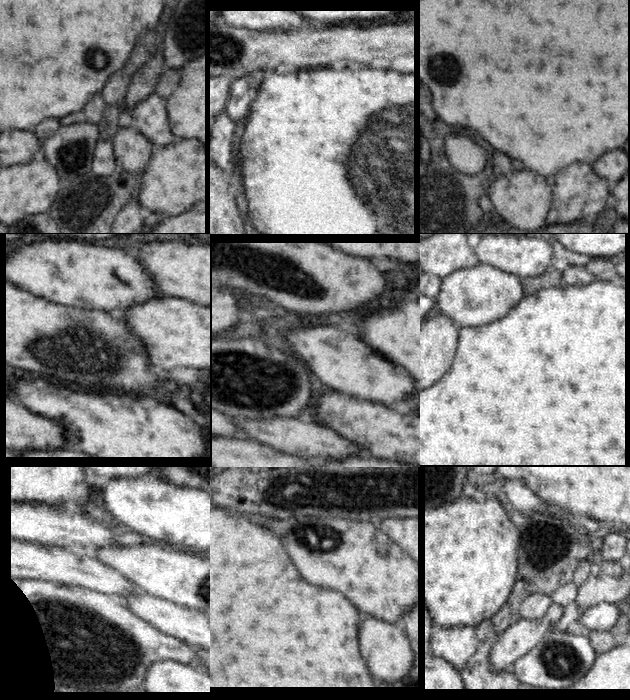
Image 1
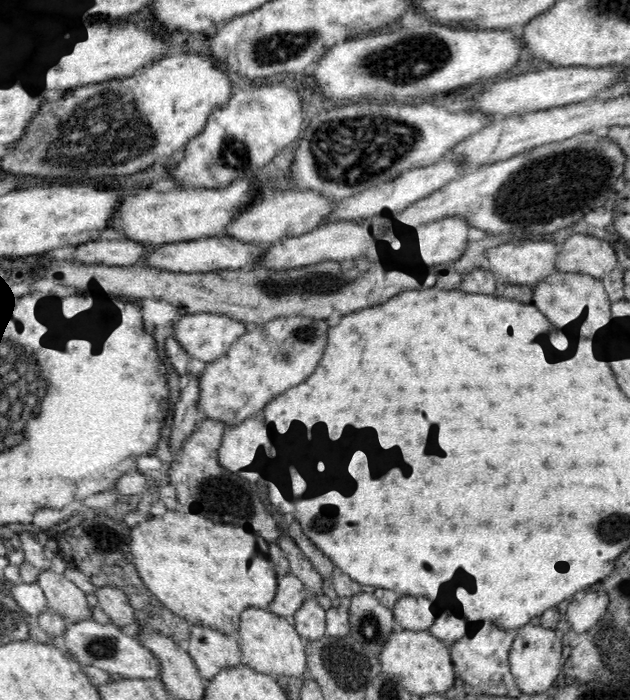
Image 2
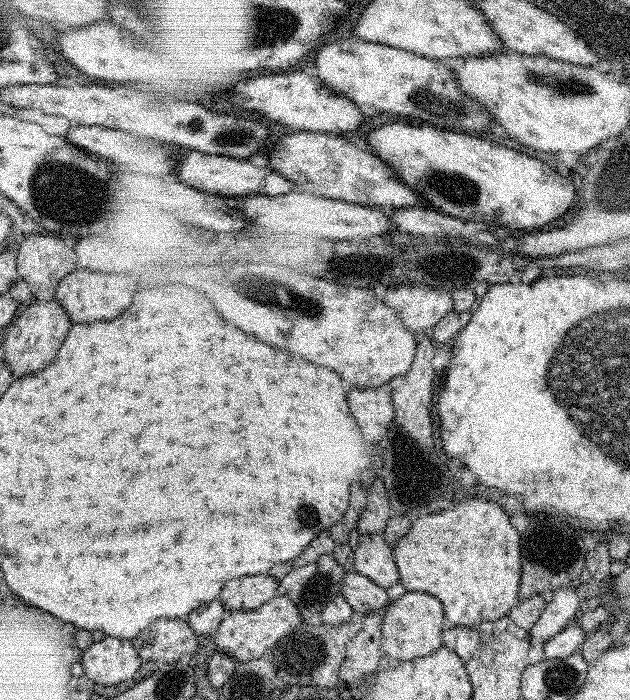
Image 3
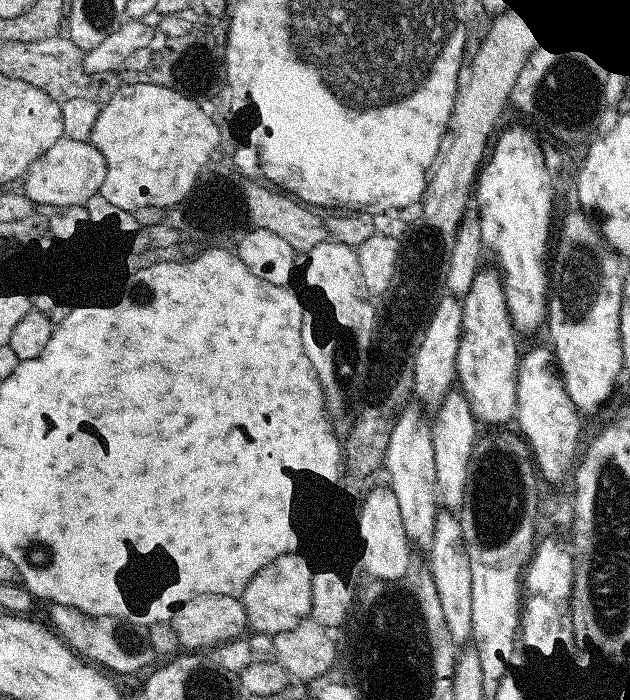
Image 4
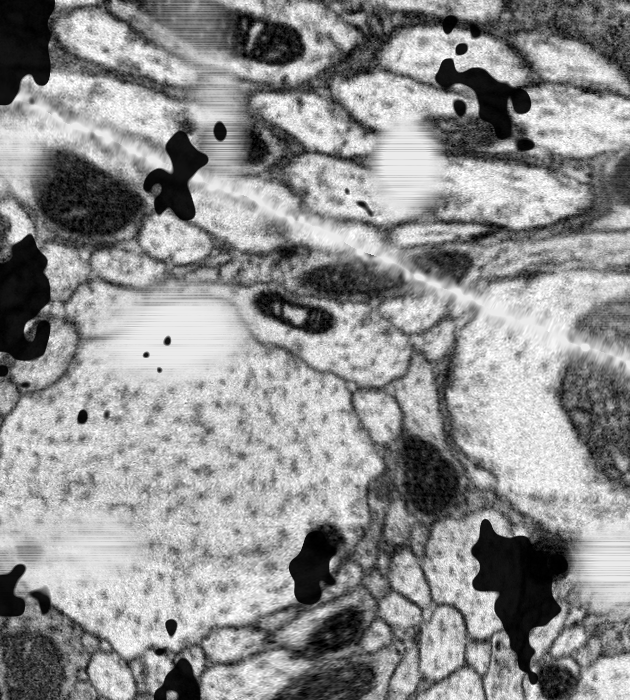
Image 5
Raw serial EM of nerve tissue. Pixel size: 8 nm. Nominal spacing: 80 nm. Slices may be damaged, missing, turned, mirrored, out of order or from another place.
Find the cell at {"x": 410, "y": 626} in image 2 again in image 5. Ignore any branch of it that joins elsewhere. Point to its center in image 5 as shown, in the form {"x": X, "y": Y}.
{"x": 223, "y": 646}

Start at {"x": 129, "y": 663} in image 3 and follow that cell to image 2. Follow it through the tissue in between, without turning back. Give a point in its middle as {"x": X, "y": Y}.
{"x": 535, "y": 656}

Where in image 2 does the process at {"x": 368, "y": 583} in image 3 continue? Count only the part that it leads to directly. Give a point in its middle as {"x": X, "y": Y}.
{"x": 310, "y": 620}

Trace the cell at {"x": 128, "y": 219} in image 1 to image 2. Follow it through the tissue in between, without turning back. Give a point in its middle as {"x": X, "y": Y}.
{"x": 311, "y": 699}

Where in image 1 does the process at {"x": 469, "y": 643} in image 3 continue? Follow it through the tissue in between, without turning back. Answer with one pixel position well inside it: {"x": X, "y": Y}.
{"x": 456, "y": 646}

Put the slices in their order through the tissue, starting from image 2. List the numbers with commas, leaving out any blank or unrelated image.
2, 1, 4, 5, 3

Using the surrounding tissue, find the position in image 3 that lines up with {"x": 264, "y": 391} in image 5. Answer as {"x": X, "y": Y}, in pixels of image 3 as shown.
{"x": 251, "y": 372}

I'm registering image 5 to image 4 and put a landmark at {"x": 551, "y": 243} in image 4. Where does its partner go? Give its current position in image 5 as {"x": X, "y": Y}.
{"x": 505, "y": 163}

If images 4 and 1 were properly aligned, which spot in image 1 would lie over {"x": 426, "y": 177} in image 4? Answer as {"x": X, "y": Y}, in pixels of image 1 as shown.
{"x": 298, "y": 70}

